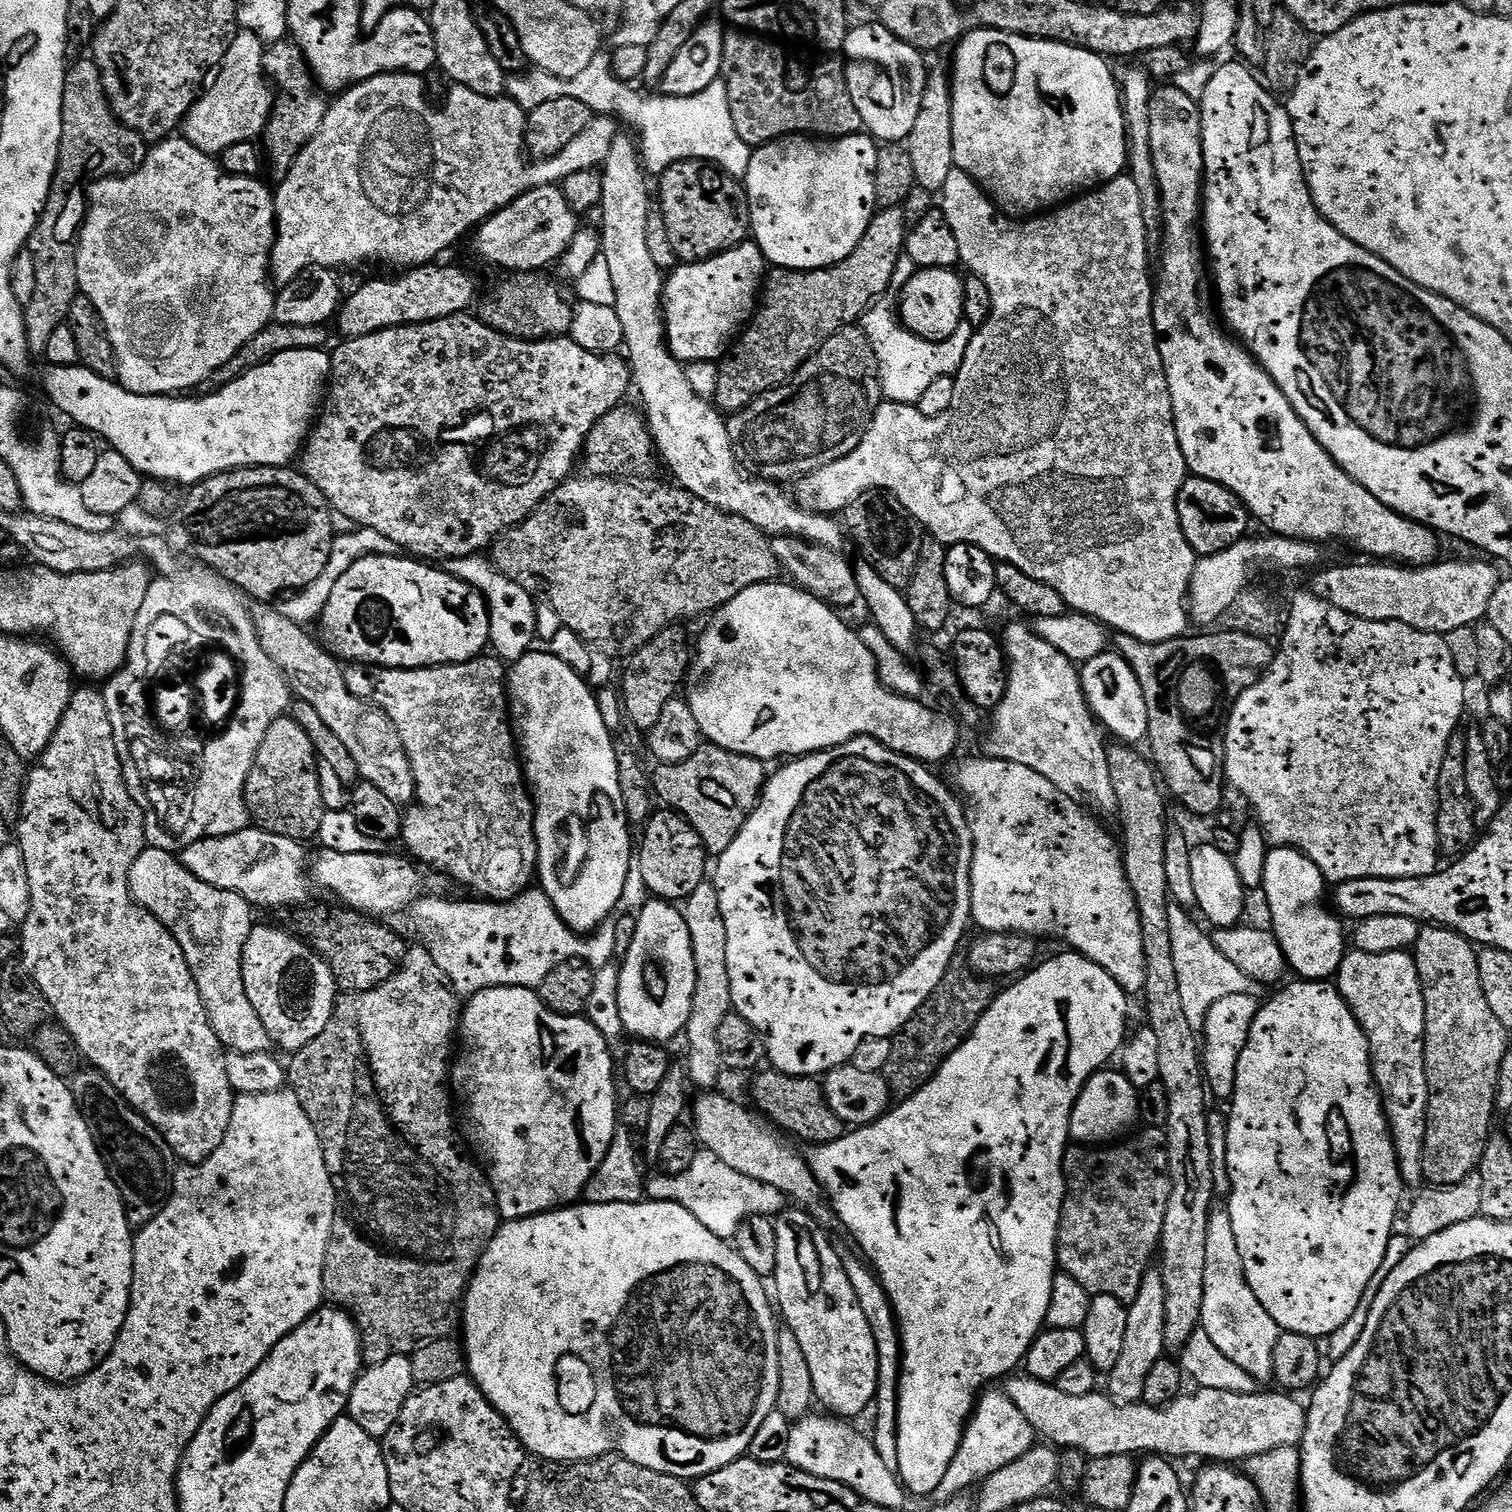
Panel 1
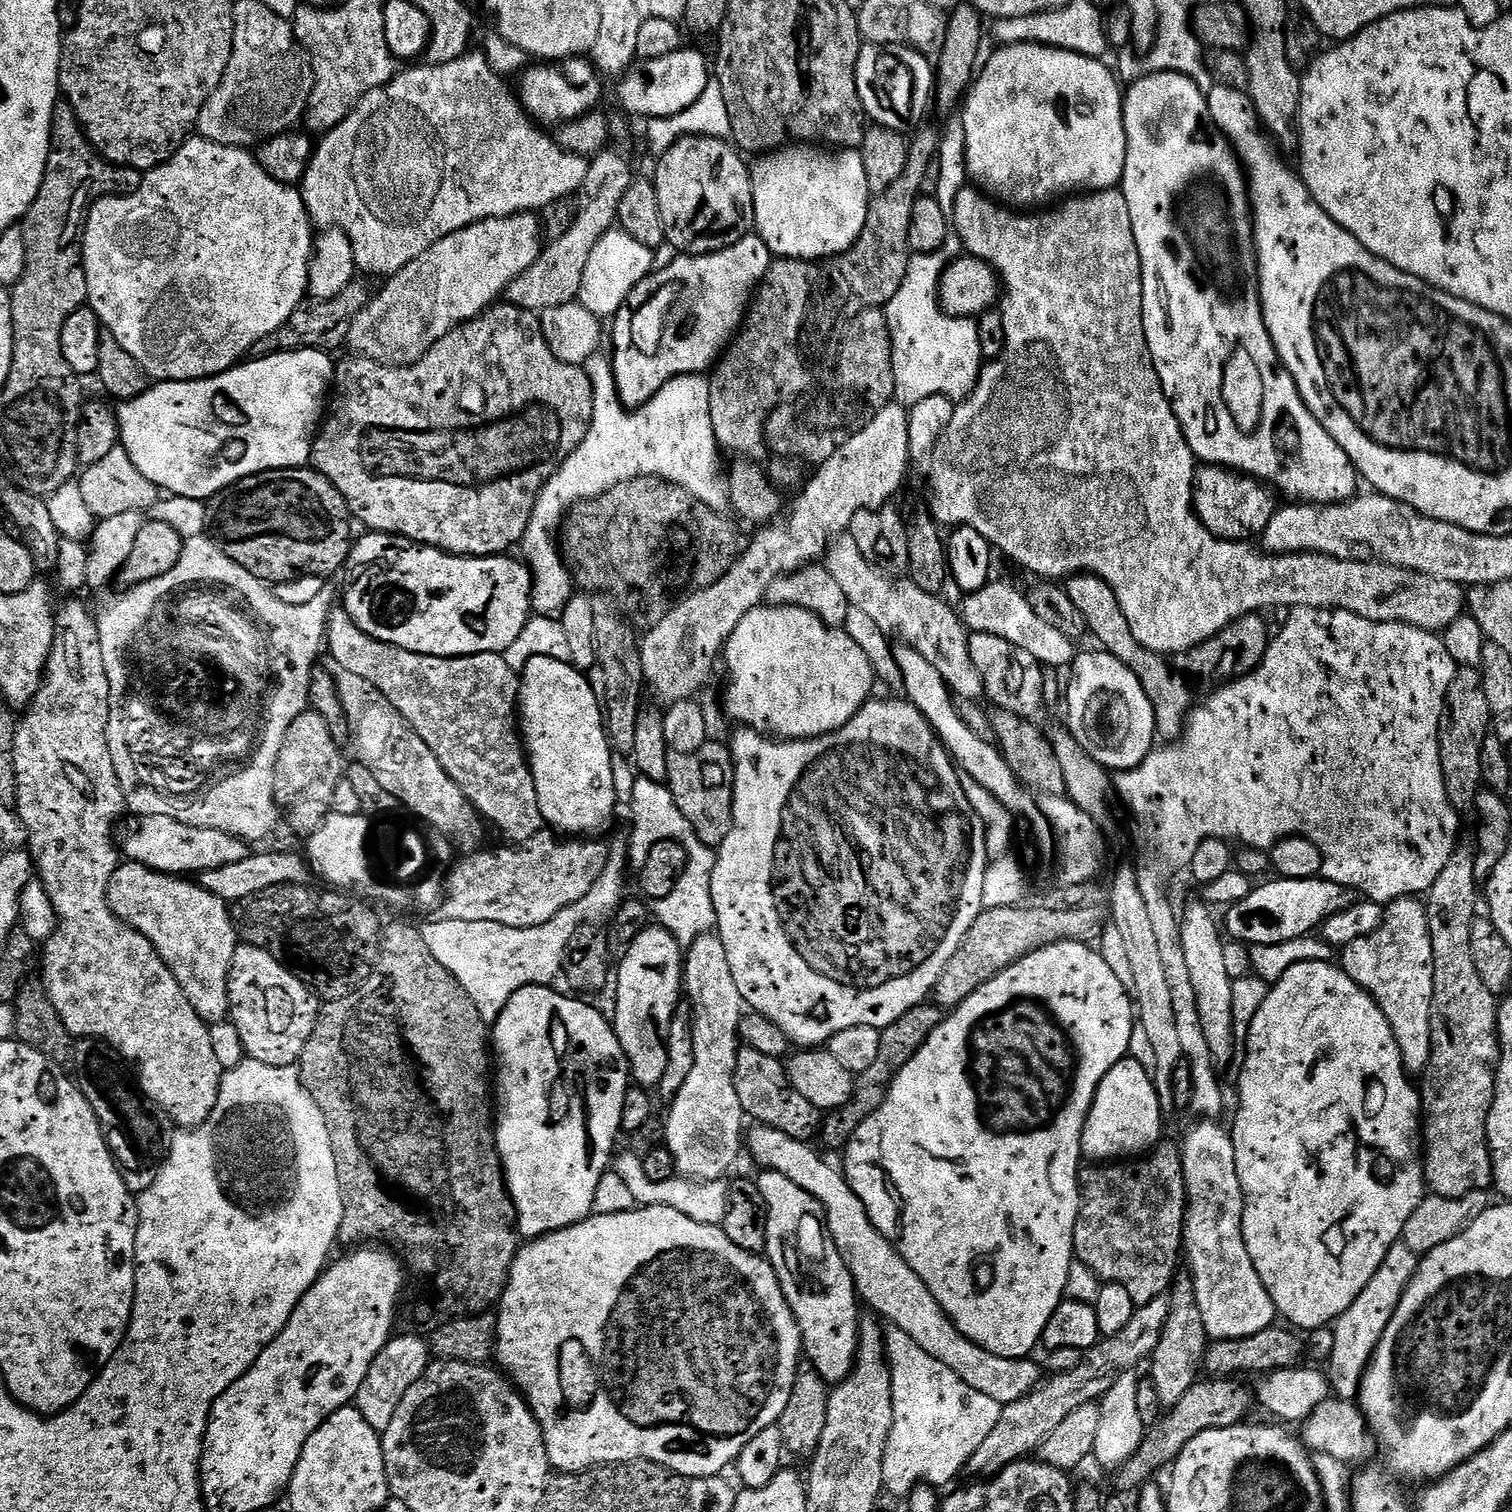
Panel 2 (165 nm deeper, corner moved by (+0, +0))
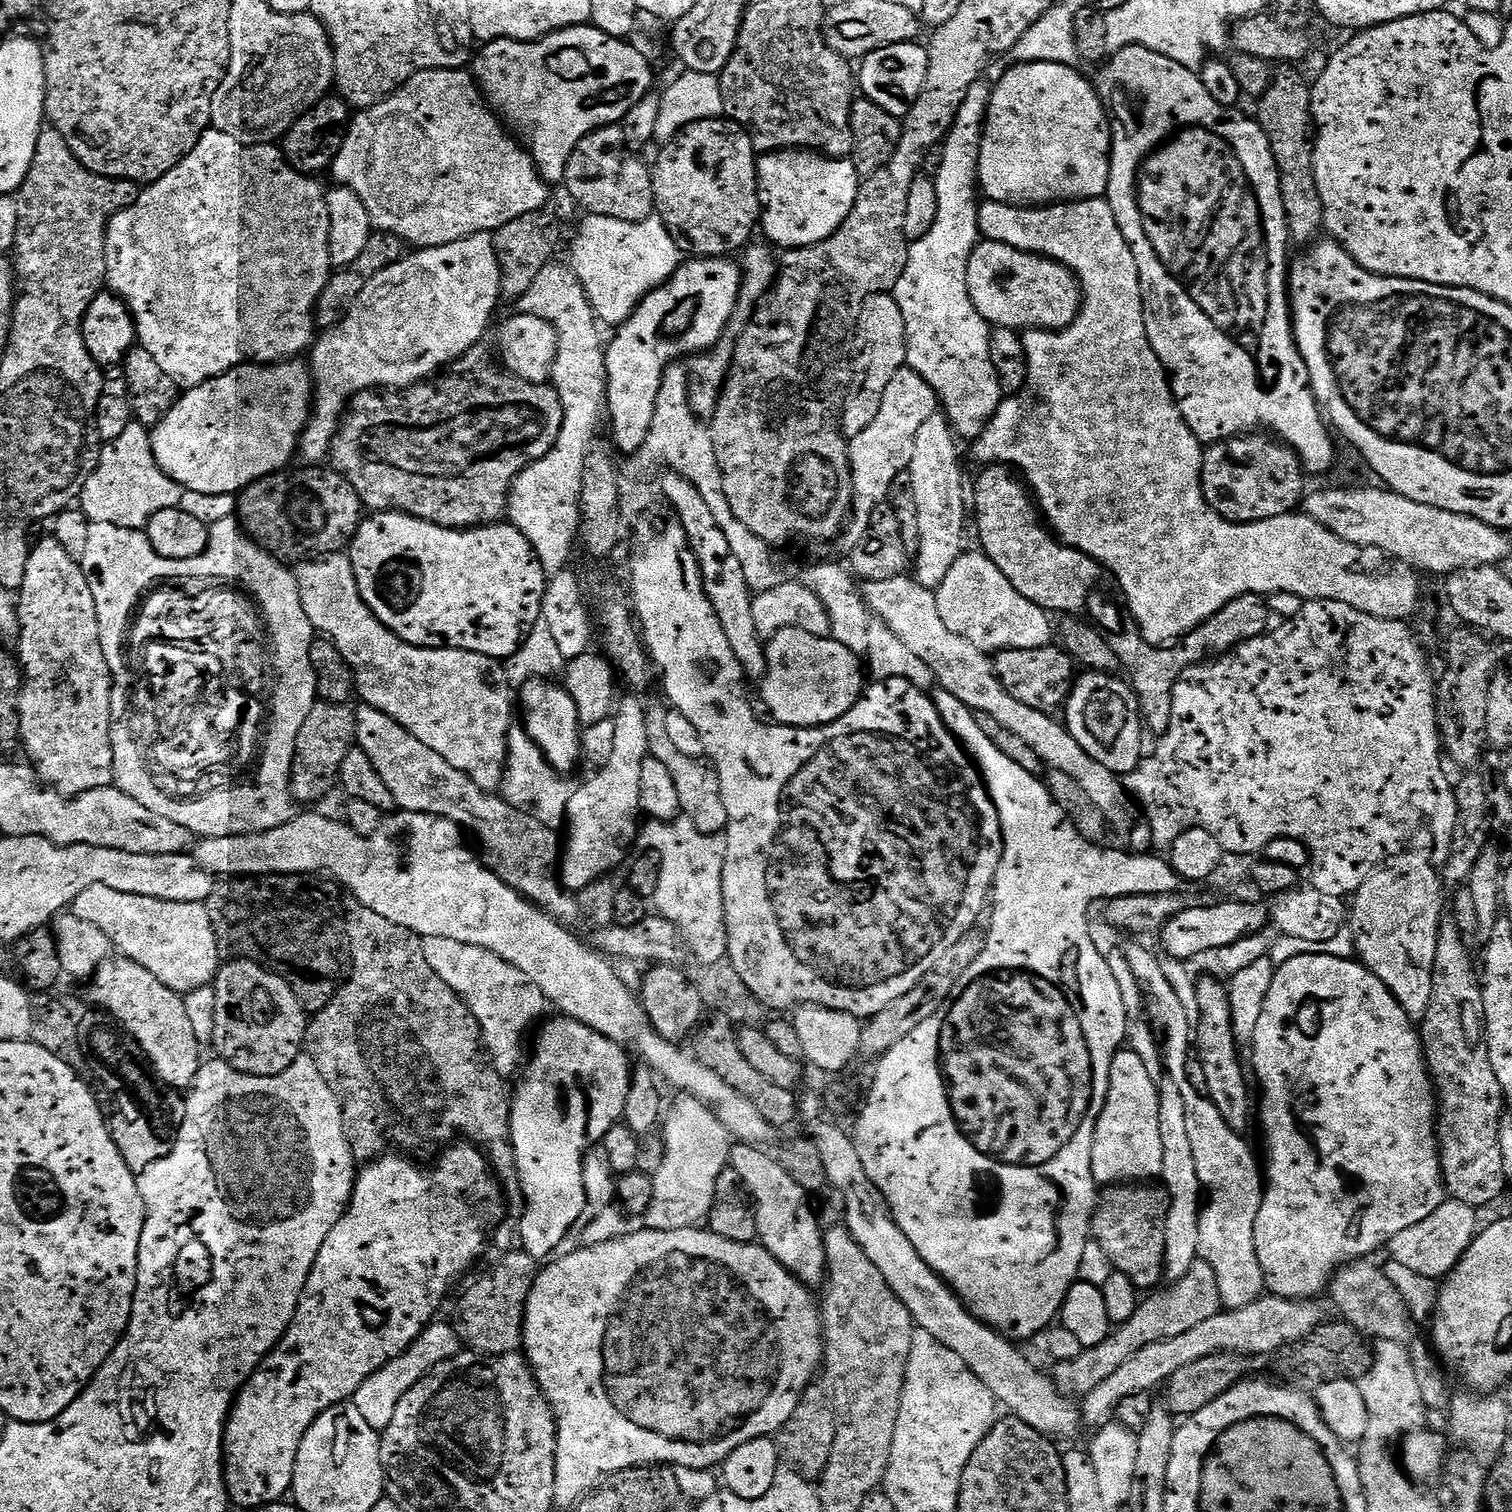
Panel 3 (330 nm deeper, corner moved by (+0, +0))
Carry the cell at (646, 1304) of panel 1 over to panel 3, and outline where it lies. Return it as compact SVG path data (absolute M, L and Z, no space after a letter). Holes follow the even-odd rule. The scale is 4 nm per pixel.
M693 1226L690 1228L675 1228L674 1230L654 1230L653 1228L645 1227L641 1231L631 1232L628 1236L623 1236L617 1240L602 1242L602 1246L594 1246L593 1248L580 1246L577 1249L577 1252L572 1252L569 1256L562 1257L561 1260L553 1259L551 1262L545 1263L537 1271L536 1281L530 1290L528 1301L526 1302L526 1310L524 1311L524 1342L522 1352L529 1366L532 1367L532 1373L535 1374L536 1380L540 1384L542 1391L544 1391L544 1396L547 1398L548 1404L556 1416L556 1481L554 1482L554 1494L556 1495L557 1509L572 1509L593 1488L599 1488L602 1481L611 1476L613 1472L621 1472L627 1468L638 1468L641 1466L675 1466L680 1470L684 1467L694 1467L712 1470L717 1466L723 1465L725 1458L734 1450L738 1450L738 1446L742 1446L754 1438L762 1438L763 1436L771 1437L780 1431L782 1425L790 1418L790 1414L794 1414L796 1404L800 1401L800 1396L813 1383L812 1375L815 1372L817 1375L818 1369L821 1367L824 1354L822 1312L818 1307L817 1301L816 1304L812 1301L812 1296L808 1293L811 1291L805 1285L801 1284L791 1272L787 1272L765 1248L756 1242L750 1244L730 1242L726 1238L714 1234L711 1230L705 1230L700 1226Z

